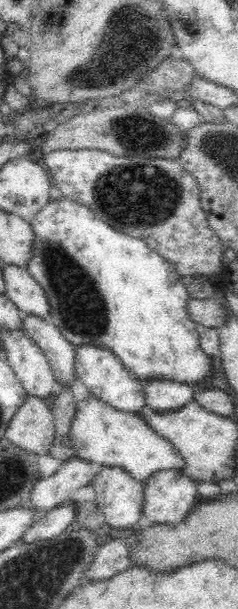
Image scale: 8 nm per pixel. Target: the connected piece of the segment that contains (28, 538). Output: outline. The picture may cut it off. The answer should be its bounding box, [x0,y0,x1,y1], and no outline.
[18,504,75,544]

